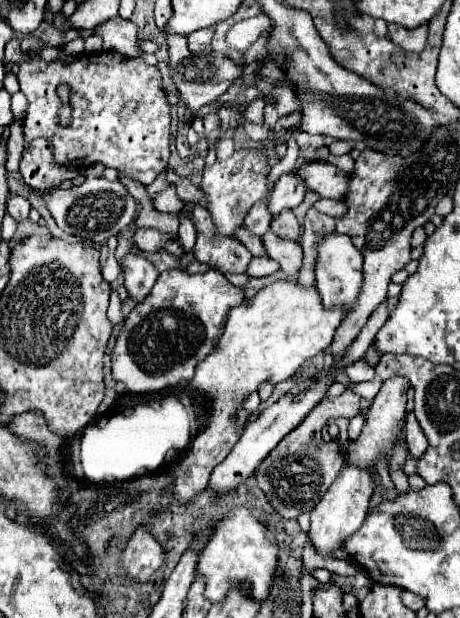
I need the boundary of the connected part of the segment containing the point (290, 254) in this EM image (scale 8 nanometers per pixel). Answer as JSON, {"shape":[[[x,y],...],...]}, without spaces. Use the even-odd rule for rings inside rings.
{"shape":[[[266,231],[262,235],[262,243],[266,247],[266,253],[276,259],[282,265],[282,271],[288,275],[296,275],[302,267],[302,247],[298,241],[282,239],[274,235],[272,231]]]}

